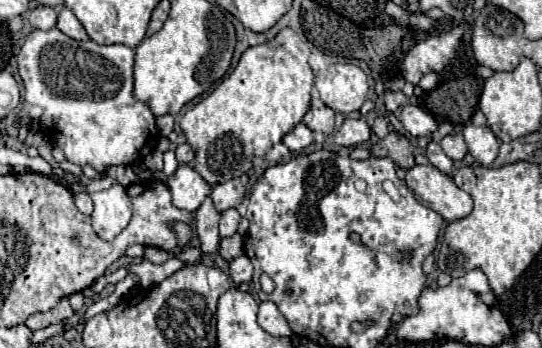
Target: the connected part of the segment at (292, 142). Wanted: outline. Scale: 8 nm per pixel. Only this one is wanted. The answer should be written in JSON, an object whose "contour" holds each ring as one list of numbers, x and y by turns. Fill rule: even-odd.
{"contour":[[298,123,294,129,290,129,290,131,284,135,282,143,284,143,290,151,302,151,302,149,306,149,308,145,314,143,314,133,312,133,304,123]]}

